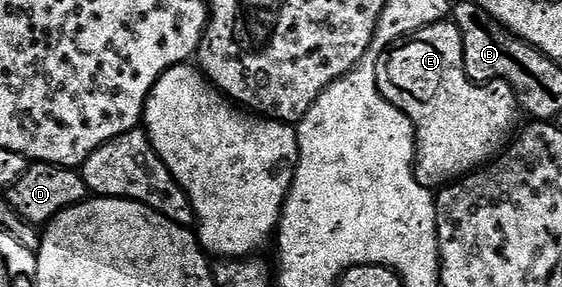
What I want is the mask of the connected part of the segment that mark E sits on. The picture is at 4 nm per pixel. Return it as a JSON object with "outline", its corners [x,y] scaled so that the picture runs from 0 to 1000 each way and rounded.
{"outline":[[[804,77],[790,84],[769,84],[753,105],[737,111],[733,125],[698,157],[683,185],[681,206],[671,226],[671,296],[681,328],[681,341],[689,355],[696,355],[710,380],[715,397],[724,408],[735,432],[735,456],[742,477],[742,526],[735,564],[735,603],[738,620],[753,645],[754,655],[765,662],[783,662],[815,627],[822,613],[833,613],[836,599],[849,596],[865,564],[875,561],[915,484],[916,463],[922,456],[920,390],[923,394],[923,366],[920,359],[920,331],[909,296],[899,279],[874,279],[868,293],[843,293],[827,251],[827,206],[824,202],[824,132],[813,87]]]}

